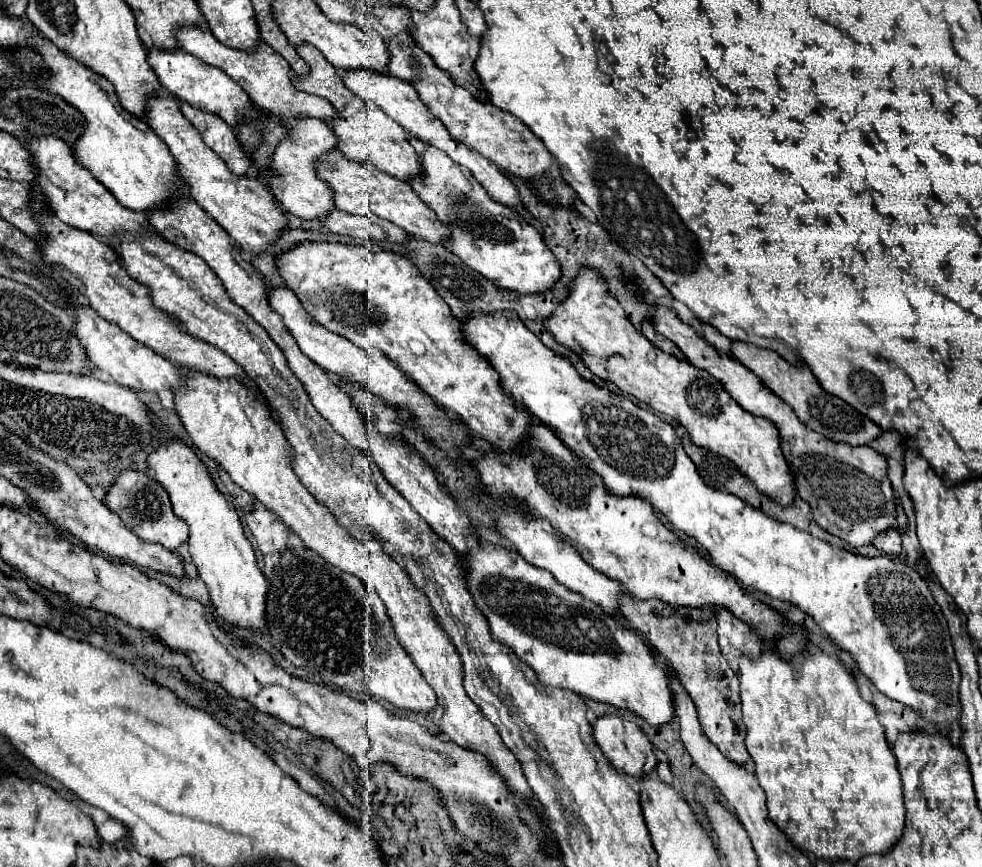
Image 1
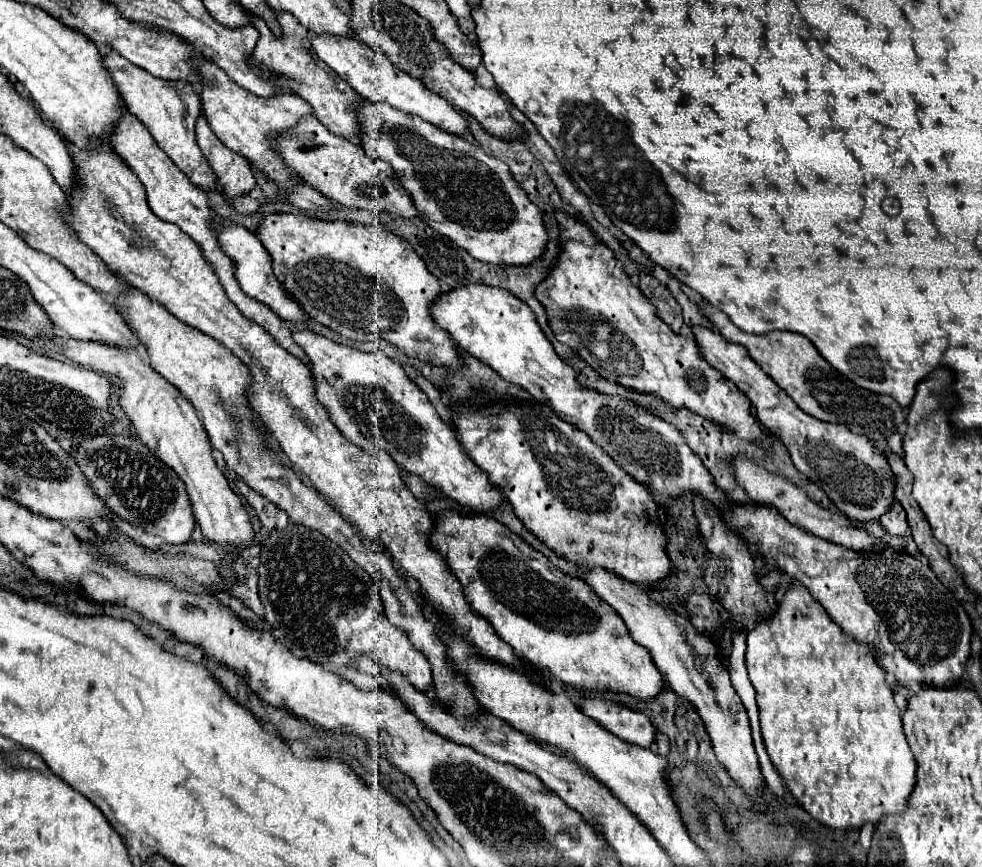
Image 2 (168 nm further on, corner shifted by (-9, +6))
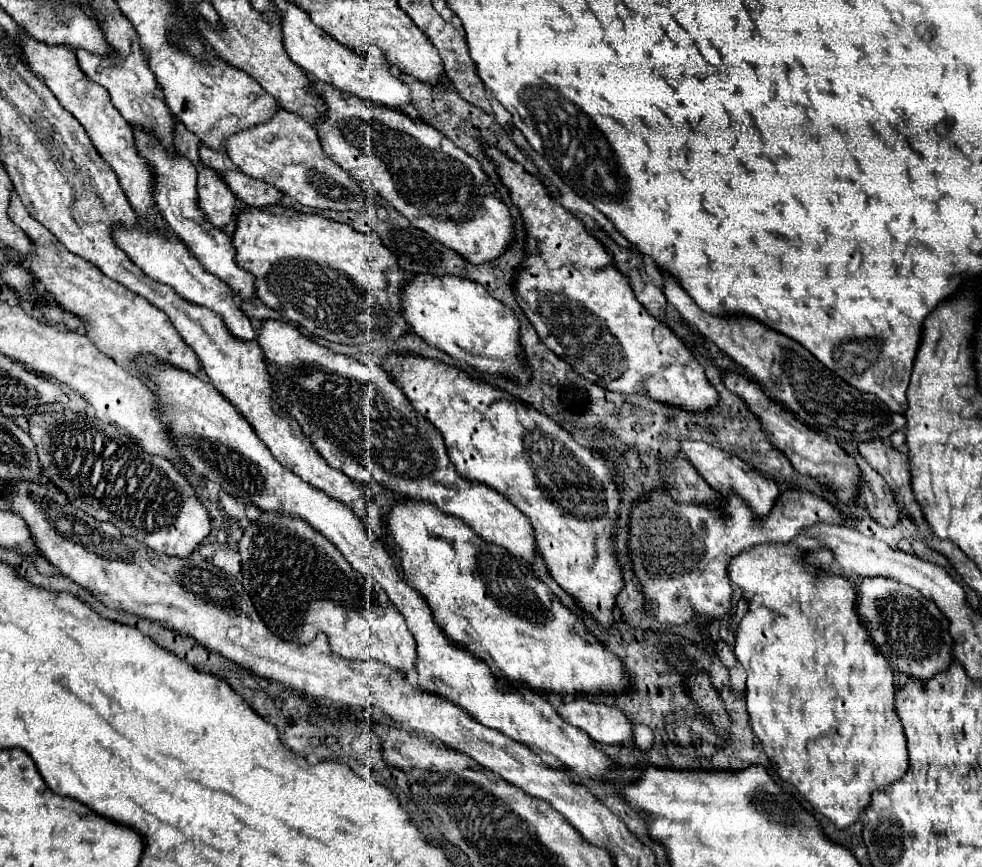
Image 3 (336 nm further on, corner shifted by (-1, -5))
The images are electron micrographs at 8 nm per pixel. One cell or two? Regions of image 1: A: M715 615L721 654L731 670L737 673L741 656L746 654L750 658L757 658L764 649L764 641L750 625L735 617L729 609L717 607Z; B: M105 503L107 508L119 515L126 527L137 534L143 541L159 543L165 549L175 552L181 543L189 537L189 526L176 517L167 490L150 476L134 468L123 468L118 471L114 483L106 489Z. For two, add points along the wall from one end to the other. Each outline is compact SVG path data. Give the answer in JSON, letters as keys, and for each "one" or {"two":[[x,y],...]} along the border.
{"A":"one","B":"one"}

